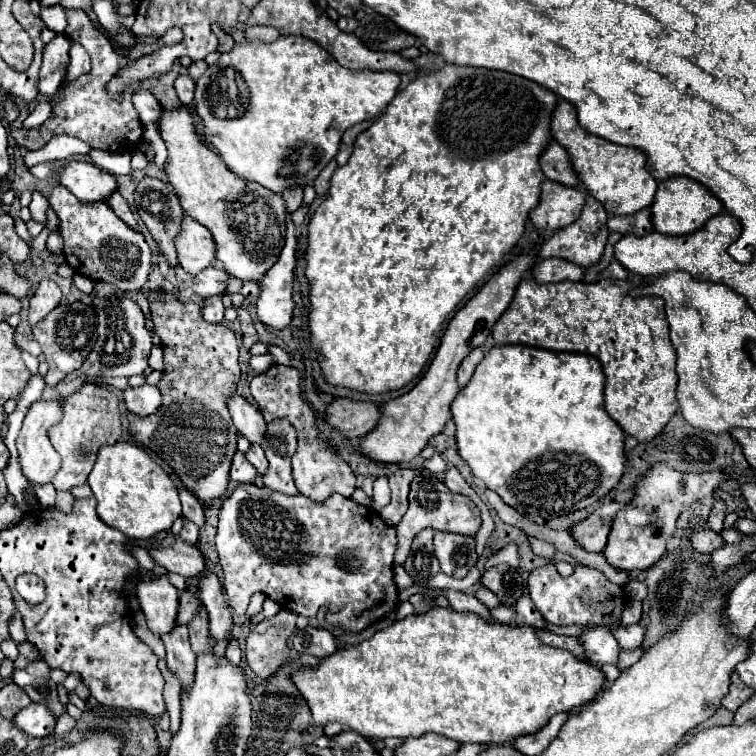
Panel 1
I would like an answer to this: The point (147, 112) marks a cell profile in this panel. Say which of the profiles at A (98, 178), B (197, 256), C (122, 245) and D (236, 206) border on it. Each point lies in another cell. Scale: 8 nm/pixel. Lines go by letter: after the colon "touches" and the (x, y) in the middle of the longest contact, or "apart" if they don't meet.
A: apart
B: apart
C: apart
D: touches (161, 116)

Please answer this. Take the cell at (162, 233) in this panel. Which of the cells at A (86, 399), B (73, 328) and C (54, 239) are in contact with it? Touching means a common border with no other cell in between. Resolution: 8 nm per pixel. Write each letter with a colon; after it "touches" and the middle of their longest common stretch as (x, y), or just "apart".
A: apart
B: apart
C: apart

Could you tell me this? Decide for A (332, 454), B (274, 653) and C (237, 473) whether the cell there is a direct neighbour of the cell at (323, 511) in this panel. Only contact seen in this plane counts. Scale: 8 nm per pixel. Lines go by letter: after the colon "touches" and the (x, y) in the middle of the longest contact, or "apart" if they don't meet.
A: touches (325, 498)
B: touches (290, 610)
C: touches (246, 482)

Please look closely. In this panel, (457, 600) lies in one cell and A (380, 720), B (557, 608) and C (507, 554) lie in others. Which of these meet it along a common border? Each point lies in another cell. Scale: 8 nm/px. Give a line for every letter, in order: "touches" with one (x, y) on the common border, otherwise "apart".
A: touches (474, 614)
B: apart
C: apart

